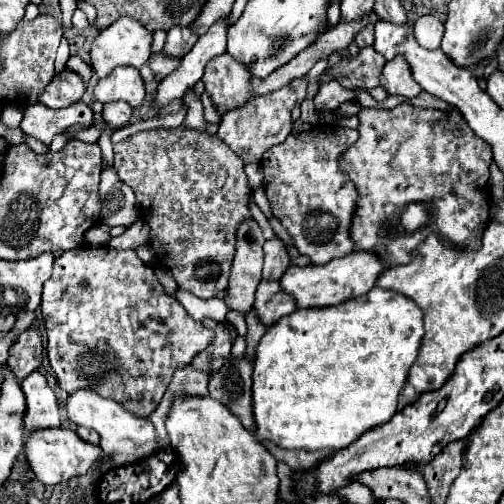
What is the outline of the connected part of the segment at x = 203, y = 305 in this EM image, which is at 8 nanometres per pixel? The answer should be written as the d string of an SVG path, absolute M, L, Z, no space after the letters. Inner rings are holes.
M177 291L177 299L181 301L181 305L185 307L185 311L195 319L195 321L205 321L211 319L215 323L227 323L227 305L223 303L223 299L199 299L193 293L187 291Z

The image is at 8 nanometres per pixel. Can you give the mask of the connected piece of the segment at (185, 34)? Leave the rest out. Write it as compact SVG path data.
M173 27L167 33L163 53L173 59L183 59L193 49L195 43L197 43L197 35L189 27Z

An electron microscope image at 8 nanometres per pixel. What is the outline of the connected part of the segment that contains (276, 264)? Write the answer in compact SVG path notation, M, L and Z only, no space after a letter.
M273 237L273 239L269 239L269 241L263 243L263 251L265 251L263 279L279 281L281 275L289 267L289 255L287 255L287 249L285 249L283 241L277 239L277 237Z

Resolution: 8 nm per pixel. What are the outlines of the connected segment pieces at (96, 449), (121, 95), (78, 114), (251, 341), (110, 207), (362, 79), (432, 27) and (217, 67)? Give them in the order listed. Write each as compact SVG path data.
M55 427L55 429L41 429L39 433L29 433L25 443L25 457L31 471L43 485L57 485L61 481L69 481L71 477L85 475L101 457L101 447L85 443L71 429Z
M119 67L111 77L99 79L95 85L95 99L101 103L127 101L131 107L139 107L145 97L145 83L137 69Z
M79 101L65 109L49 109L43 103L29 105L23 113L21 129L25 135L49 145L57 133L63 133L69 125L91 125L93 111L87 103Z
M249 311L249 313L247 313L247 337L245 337L245 341L247 341L245 357L247 357L249 361L255 359L255 345L261 341L261 337L263 337L265 331L267 331L267 329L263 327L263 323L259 323L255 311Z
M105 169L101 173L101 221L109 227L131 227L137 217L137 201L131 187L123 185L115 169Z
M365 47L359 51L355 59L347 59L337 67L327 69L345 89L355 89L355 87L379 87L379 75L385 65L385 59L373 49Z
M435 15L419 17L413 23L413 29L419 45L423 45L425 49L439 49L439 43L443 37L443 23Z
M227 53L209 61L203 83L215 111L221 117L231 109L241 109L241 105L247 105L247 101L255 95L249 87L249 71Z

